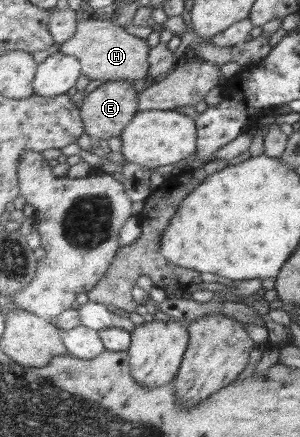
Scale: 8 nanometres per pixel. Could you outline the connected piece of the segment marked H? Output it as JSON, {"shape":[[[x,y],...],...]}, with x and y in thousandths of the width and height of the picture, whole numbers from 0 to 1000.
{"shape":[[[270,37],[253,78],[200,101],[200,119],[250,128],[270,137],[270,169],[307,183],[443,185],[460,178],[500,178],[493,130],[503,110],[487,89],[427,78],[380,43],[333,46]]]}

